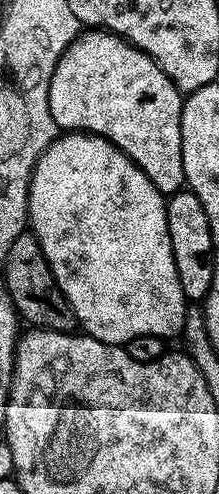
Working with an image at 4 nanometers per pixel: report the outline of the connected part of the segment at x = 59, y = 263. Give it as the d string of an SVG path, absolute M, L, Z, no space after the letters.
M73 131L60 134L45 148L27 184L26 222L39 243L58 294L63 294L74 322L76 319L86 334L102 343L126 345L142 335L175 335L186 325L189 300L181 289L181 277L177 277L173 261L167 199L143 170L108 139Z

